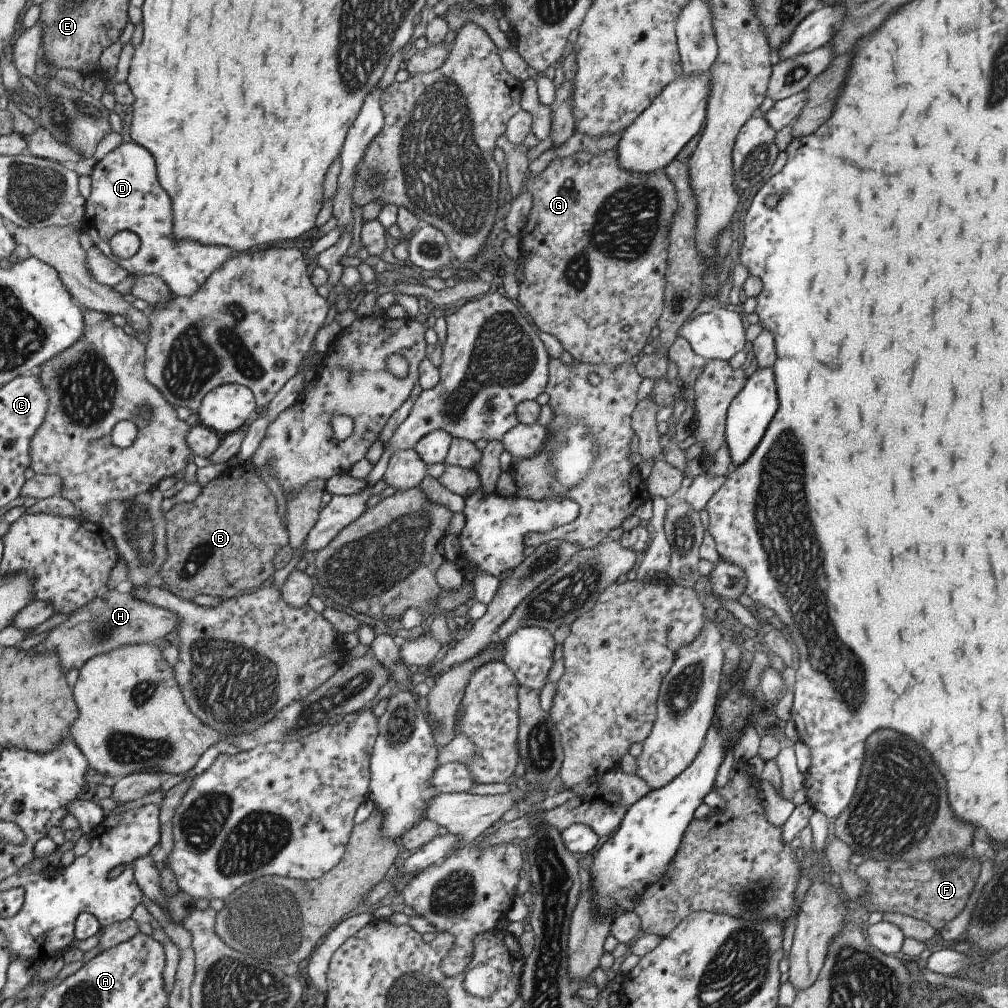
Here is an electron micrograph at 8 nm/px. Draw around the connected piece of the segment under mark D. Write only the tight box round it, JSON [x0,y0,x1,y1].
[81,141,231,296]

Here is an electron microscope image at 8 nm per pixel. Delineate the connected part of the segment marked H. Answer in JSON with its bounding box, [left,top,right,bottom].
[31,589,178,674]

